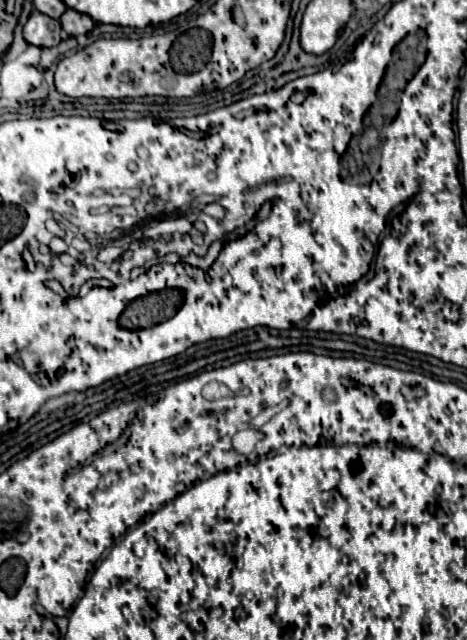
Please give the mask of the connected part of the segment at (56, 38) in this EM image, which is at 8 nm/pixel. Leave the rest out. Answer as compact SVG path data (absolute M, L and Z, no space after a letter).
M32 12L32 16L28 18L26 26L24 26L24 38L28 44L40 46L40 48L50 48L50 46L58 46L60 42L60 30L56 26L56 30L50 30L50 22L52 18L44 16L42 12Z

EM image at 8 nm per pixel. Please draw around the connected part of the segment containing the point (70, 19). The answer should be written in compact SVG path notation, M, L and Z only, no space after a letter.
M68 8L64 12L64 16L60 18L60 26L68 36L80 36L80 34L88 34L94 28L94 20L86 14L80 14L80 12Z

